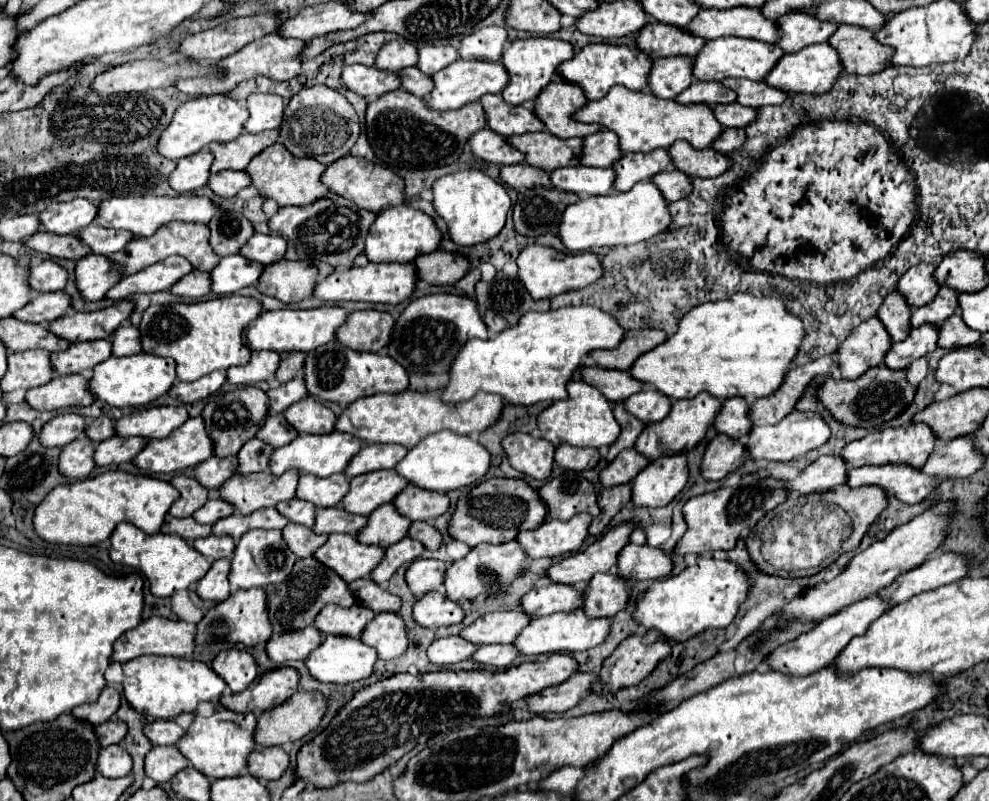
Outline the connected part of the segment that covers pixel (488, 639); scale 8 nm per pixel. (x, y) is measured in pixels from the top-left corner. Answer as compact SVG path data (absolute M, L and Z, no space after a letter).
M491 612L477 618L471 626L465 626L459 636L475 646L483 644L511 644L513 636L521 632L529 624L529 616L521 616L521 612Z

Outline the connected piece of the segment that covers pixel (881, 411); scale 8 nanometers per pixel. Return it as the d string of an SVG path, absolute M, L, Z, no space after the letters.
M885 366L869 368L863 376L855 380L825 380L815 398L833 414L833 418L845 426L861 426L861 428L875 428L875 424L889 422L897 414L901 414L915 396L915 386L907 384L905 370L889 370Z

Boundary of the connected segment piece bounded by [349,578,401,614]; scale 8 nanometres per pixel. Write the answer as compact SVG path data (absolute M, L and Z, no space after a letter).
M359 578L353 580L349 584L349 590L355 594L357 602L373 612L397 612L401 606L401 600L393 594L389 594L387 590L383 590L381 586L373 584L373 580L369 578Z

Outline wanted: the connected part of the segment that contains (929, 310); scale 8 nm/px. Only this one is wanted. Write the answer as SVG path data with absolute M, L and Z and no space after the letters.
M941 286L941 290L937 292L937 296L933 298L933 302L913 310L911 314L911 326L923 326L923 324L941 324L943 320L947 320L953 312L957 310L957 292L953 288L945 288Z

